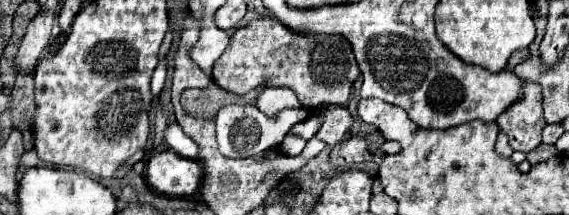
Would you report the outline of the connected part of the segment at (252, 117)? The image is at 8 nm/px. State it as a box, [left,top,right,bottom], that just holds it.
[217,106,307,158]

